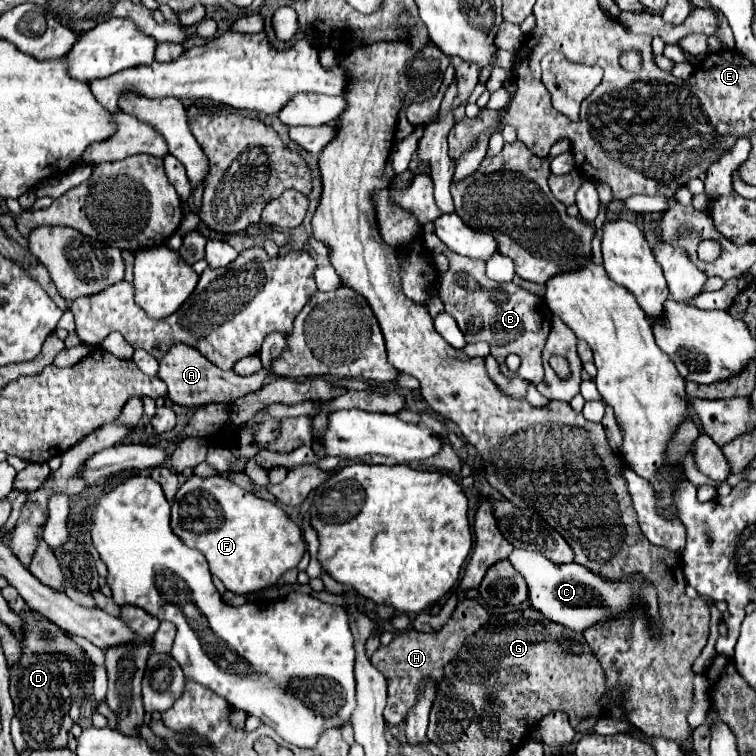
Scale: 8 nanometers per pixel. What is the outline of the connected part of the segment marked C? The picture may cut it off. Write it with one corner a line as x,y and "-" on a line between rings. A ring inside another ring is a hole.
514,549
508,559
526,579
532,607
538,609
546,619
582,633
584,629
610,621
622,613
642,611
650,621
652,635
656,639
660,637
656,587
652,587
650,581
644,583
642,581
644,577
640,577
640,573
632,573
628,577
622,577
620,581
606,581
604,577
584,569
584,565
576,561
566,565
554,565
542,553
524,551
524,549

